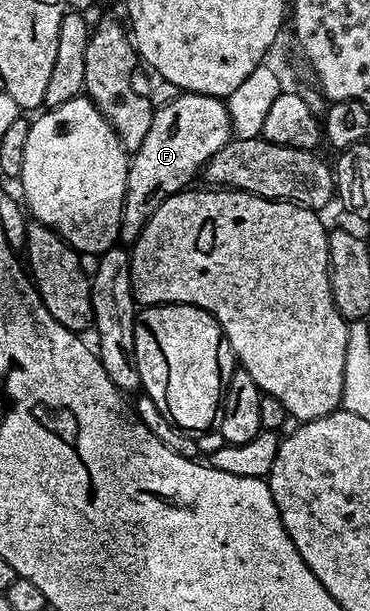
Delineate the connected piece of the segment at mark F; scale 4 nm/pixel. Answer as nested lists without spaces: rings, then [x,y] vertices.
[[[179,93],[153,113],[151,129],[143,137],[143,145],[132,152],[127,173],[127,189],[121,214],[120,242],[132,245],[143,233],[143,225],[151,221],[151,213],[167,201],[167,197],[186,190],[193,178],[205,170],[207,161],[227,145],[234,134],[226,100],[215,95]]]

